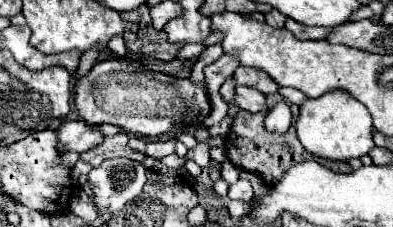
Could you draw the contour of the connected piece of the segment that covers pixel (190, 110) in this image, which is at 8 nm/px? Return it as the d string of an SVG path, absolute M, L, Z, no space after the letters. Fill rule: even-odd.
M105 59L89 71L87 77L75 83L75 107L87 123L111 123L123 131L143 137L157 137L179 129L191 133L209 117L211 101L203 83L193 83L189 77L171 77L149 69L133 67L129 61Z

